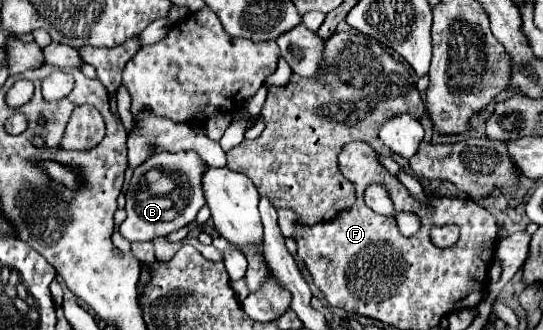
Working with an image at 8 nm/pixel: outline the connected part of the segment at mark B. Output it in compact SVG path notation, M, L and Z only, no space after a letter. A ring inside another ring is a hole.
M179 151L179 153L155 153L147 157L135 171L129 181L127 189L127 219L119 227L121 235L129 241L153 241L155 237L165 237L175 229L181 229L195 221L197 211L205 205L203 195L203 173L207 171L207 163L193 151ZM157 169L159 175L149 177L149 171ZM179 185L179 197L171 193ZM175 195L175 197L173 197Z

